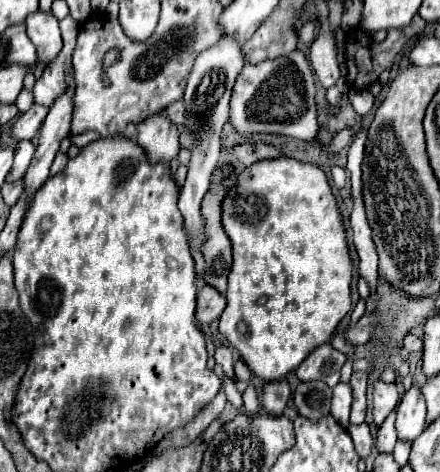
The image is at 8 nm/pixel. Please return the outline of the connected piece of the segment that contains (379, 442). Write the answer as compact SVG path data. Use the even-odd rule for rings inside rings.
M392 411L386 417L386 421L382 423L382 427L378 429L378 435L376 435L376 447L378 447L378 451L392 453L396 439L398 439L398 433L396 433L396 413Z

